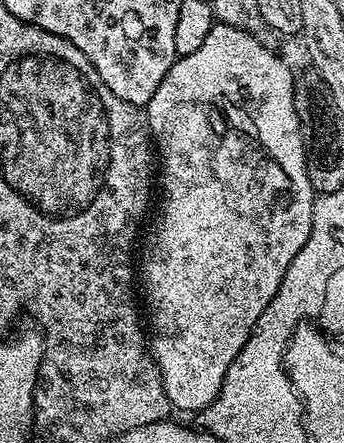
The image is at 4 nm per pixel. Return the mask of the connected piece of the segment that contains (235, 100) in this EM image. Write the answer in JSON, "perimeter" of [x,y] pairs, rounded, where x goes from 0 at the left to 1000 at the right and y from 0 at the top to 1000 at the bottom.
{"perimeter":[[[622,50],[613,74],[602,74],[590,102],[567,111],[567,120],[523,126],[515,140],[497,147],[485,174],[451,201],[451,219],[419,244],[416,260],[442,321],[451,325],[451,350],[462,361],[462,377],[480,388],[462,395],[462,431],[468,422],[468,470],[456,476],[456,497],[433,512],[433,533],[422,551],[407,551],[410,594],[404,585],[404,639],[422,646],[422,684],[433,691],[427,729],[445,736],[445,756],[430,767],[427,781],[453,819],[474,878],[485,887],[494,912],[526,928],[581,932],[602,912],[631,892],[642,876],[642,860],[672,815],[706,788],[741,725],[753,725],[753,707],[776,698],[788,670],[811,652],[828,612],[846,598],[858,571],[881,562],[892,535],[904,526],[910,497],[910,451],[916,433],[904,409],[892,409],[887,379],[887,339],[875,316],[875,284],[869,264],[858,264],[858,233],[852,228],[855,163],[840,163],[840,151],[773,99],[756,97],[721,70],[698,70],[657,52]]]}

